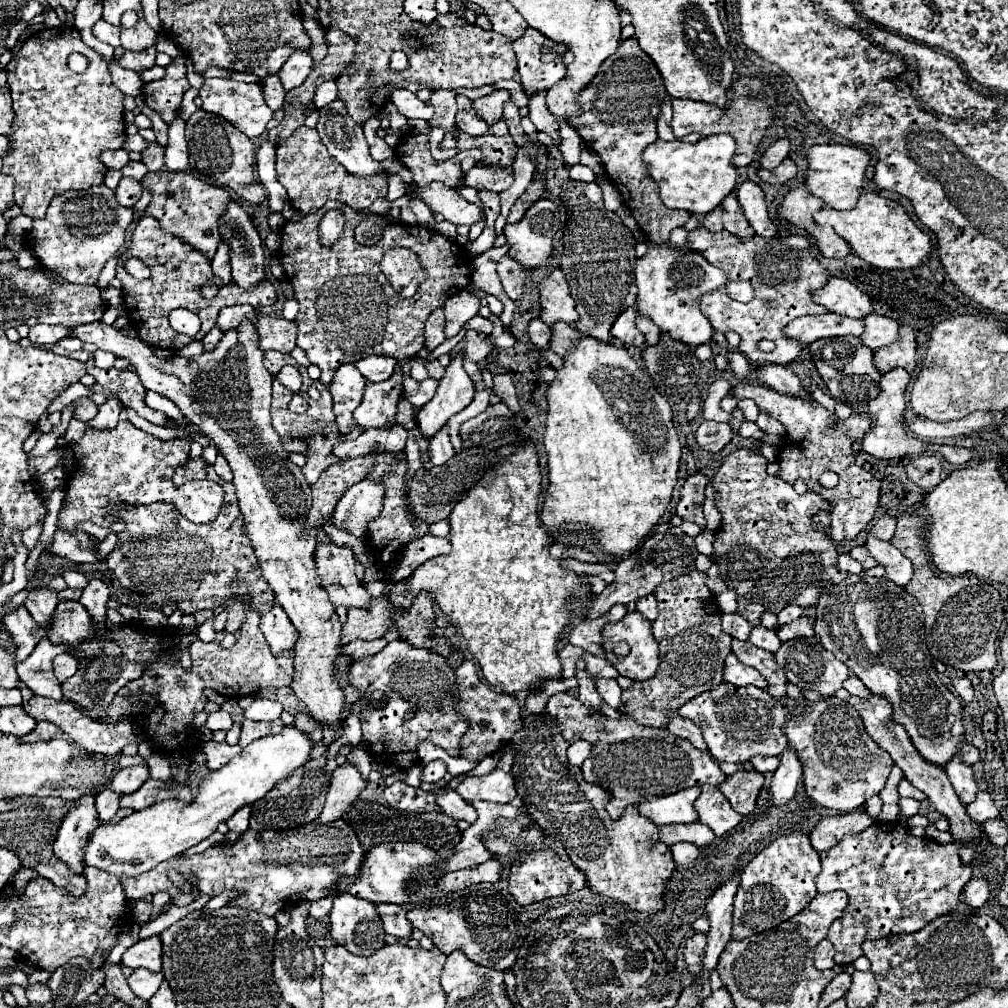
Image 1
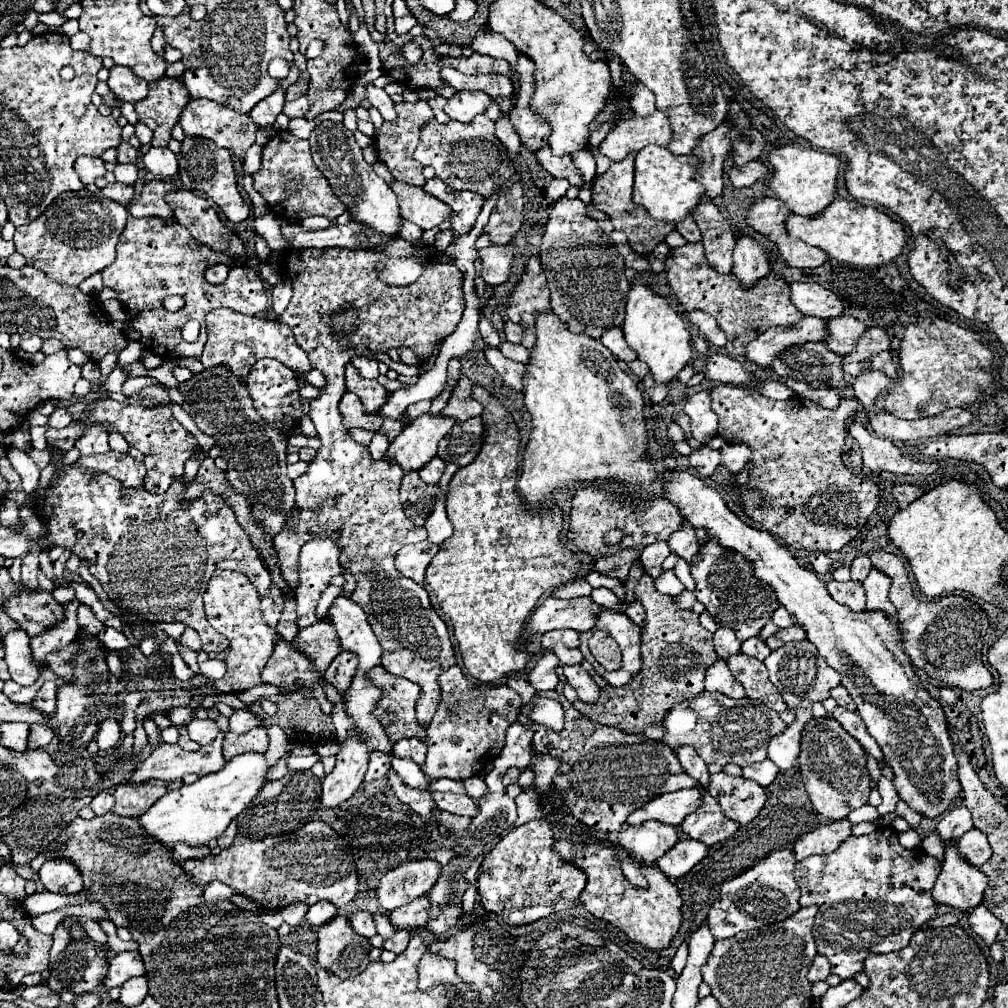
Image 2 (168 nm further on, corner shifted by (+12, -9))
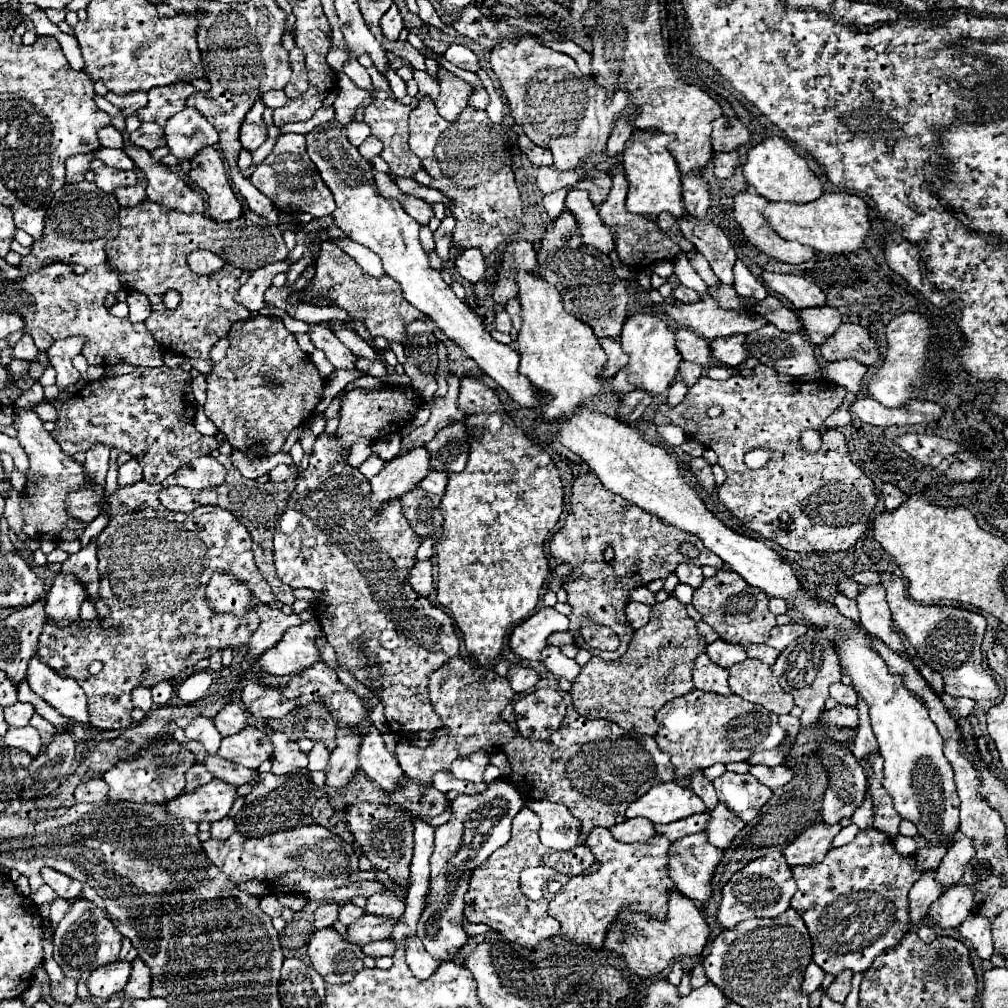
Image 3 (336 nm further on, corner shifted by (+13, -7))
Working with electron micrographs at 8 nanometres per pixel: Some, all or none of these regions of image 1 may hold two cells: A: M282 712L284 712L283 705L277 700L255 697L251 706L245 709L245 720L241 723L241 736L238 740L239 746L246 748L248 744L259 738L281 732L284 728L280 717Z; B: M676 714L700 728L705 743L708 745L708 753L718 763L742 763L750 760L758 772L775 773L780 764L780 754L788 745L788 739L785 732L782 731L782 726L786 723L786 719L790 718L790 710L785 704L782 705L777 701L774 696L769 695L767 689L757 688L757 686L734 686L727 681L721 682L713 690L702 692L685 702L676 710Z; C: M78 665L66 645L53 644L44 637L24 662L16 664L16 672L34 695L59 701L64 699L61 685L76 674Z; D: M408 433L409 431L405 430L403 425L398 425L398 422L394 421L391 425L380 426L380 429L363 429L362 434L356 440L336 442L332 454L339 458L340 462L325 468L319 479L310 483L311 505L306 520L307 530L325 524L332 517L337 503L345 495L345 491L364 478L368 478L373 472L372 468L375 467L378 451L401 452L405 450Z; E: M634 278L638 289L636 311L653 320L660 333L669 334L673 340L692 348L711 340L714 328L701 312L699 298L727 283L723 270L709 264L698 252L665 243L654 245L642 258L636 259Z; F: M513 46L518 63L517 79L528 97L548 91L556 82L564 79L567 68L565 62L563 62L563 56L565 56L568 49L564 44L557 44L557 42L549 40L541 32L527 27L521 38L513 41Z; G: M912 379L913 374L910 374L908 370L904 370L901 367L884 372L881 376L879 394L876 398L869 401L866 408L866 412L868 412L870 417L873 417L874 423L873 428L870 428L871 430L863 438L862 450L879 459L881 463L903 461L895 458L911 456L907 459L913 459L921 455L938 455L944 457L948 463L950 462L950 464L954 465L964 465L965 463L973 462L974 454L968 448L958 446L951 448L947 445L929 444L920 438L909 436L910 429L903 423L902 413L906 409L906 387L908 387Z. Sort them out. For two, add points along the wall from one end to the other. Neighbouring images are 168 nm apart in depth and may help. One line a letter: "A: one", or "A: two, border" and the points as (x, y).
A: two, border (279, 717), (269, 720), (245, 719)
B: two, border (779, 757), (777, 755), (755, 755), (751, 760)
C: two, border (68, 652), (59, 654), (52, 662), (56, 681), (60, 685)
D: two, border (377, 451), (358, 455), (340, 460)
E: one
F: one
G: one

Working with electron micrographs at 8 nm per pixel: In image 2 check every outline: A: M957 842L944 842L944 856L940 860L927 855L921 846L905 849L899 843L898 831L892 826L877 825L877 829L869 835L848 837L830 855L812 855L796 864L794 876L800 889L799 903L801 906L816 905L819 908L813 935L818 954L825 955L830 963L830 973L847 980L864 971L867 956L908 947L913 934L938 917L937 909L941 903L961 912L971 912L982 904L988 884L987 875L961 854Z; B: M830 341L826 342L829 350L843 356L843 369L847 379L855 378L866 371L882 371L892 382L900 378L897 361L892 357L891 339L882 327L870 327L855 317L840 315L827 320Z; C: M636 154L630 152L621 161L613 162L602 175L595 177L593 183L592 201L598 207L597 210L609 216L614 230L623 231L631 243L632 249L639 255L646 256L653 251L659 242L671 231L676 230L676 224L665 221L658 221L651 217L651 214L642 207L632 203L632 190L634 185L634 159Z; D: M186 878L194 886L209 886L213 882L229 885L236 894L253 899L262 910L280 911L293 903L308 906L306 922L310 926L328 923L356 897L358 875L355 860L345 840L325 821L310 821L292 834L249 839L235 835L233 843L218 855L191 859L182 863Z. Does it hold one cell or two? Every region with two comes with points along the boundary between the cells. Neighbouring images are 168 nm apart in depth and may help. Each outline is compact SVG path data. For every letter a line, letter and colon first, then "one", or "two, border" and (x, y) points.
A: two, border (942, 860), (940, 871), (931, 889), (932, 896), (940, 903)
B: two, border (868, 328), (858, 339), (852, 350), (843, 356)
C: one
D: two, border (308, 906), (324, 899), (328, 900), (339, 912)

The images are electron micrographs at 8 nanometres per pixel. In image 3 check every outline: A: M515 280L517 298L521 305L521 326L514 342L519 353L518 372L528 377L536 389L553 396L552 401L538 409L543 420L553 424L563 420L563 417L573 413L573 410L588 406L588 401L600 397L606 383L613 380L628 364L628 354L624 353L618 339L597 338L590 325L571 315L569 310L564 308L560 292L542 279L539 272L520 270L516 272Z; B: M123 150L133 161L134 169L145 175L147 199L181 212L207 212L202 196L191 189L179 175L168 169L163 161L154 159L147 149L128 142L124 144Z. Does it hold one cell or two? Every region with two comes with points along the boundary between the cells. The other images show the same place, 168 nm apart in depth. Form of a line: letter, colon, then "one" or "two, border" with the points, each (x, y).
A: two, border (599, 338), (598, 343), (606, 360), (599, 375), (606, 382)
B: one

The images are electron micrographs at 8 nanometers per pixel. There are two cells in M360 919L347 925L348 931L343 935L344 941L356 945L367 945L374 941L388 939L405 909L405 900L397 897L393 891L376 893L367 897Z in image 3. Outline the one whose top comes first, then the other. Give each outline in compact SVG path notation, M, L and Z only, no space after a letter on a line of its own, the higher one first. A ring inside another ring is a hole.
M386 890L384 893L376 893L367 897L363 908L364 914L387 917L389 920L399 920L405 909L405 900L397 897L393 891Z
M365 914L351 925L347 925L348 931L343 935L343 939L352 944L364 946L367 943L388 939L396 924L397 920Z

